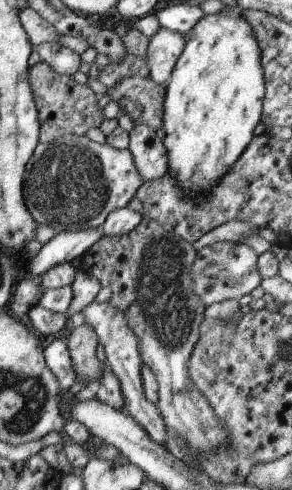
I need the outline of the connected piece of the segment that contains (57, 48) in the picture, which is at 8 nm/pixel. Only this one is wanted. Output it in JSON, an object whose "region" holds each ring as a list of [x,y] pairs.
{"region":[[[44,42],[34,46],[33,49],[40,60],[47,63],[57,75],[71,77],[71,74],[79,68],[79,55],[59,43]]]}

